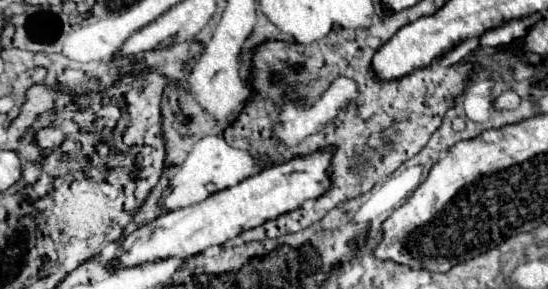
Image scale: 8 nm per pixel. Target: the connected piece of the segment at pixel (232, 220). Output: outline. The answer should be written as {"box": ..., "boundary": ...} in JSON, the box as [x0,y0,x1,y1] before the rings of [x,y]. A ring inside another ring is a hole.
{"box":[111,146,335,266],"boundary":[[[325,146],[305,156],[293,156],[289,162],[269,166],[263,172],[239,182],[237,186],[211,194],[203,202],[155,218],[153,222],[137,228],[125,238],[123,254],[119,260],[113,260],[111,266],[119,266],[119,264],[137,266],[151,262],[155,258],[169,258],[169,256],[187,258],[203,252],[209,246],[223,244],[249,228],[275,220],[281,214],[297,210],[303,206],[305,200],[317,200],[331,186],[331,178],[327,170],[331,168],[333,154],[335,148]]]}

